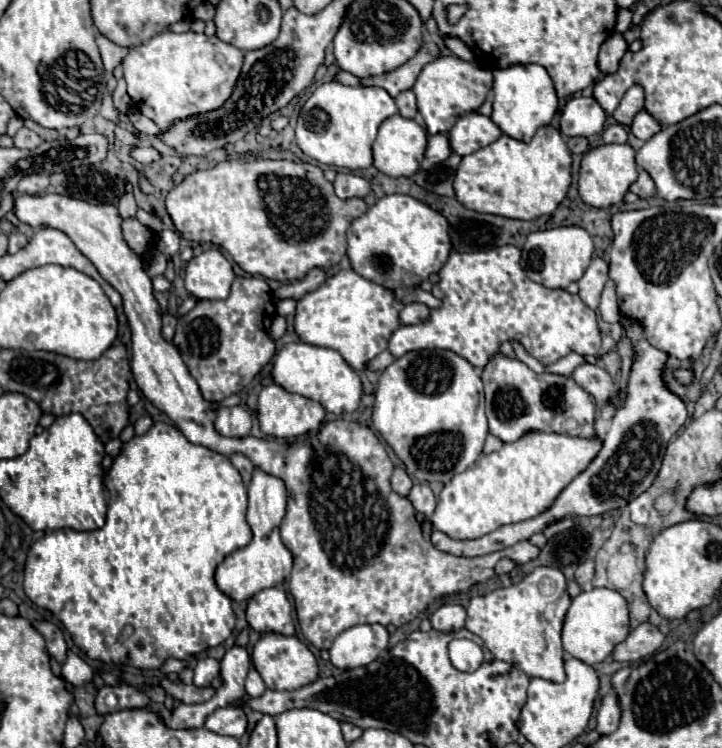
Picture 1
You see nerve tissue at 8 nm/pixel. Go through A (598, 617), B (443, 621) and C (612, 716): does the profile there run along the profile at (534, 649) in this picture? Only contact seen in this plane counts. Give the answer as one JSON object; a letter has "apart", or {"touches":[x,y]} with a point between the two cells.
{"A":{"touches":[563,626]},"B":{"touches":[465,616]},"C":"apart"}

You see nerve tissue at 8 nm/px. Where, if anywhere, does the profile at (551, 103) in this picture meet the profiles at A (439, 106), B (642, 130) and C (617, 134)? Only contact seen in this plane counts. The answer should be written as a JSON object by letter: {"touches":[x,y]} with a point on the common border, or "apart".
{"A":{"touches":[492,83]},"B":"apart","C":"apart"}

